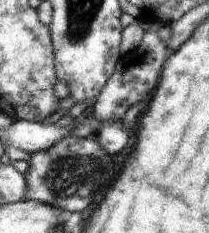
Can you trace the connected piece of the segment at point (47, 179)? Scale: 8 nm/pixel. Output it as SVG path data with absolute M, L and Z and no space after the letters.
M70 135L46 151L31 154L27 162L30 167L25 173L26 187L28 187L26 200L39 201L54 206L56 209L61 209L65 214L84 211L94 201L98 191L108 190L110 185L116 181L114 157L104 151L96 136L82 138Z

